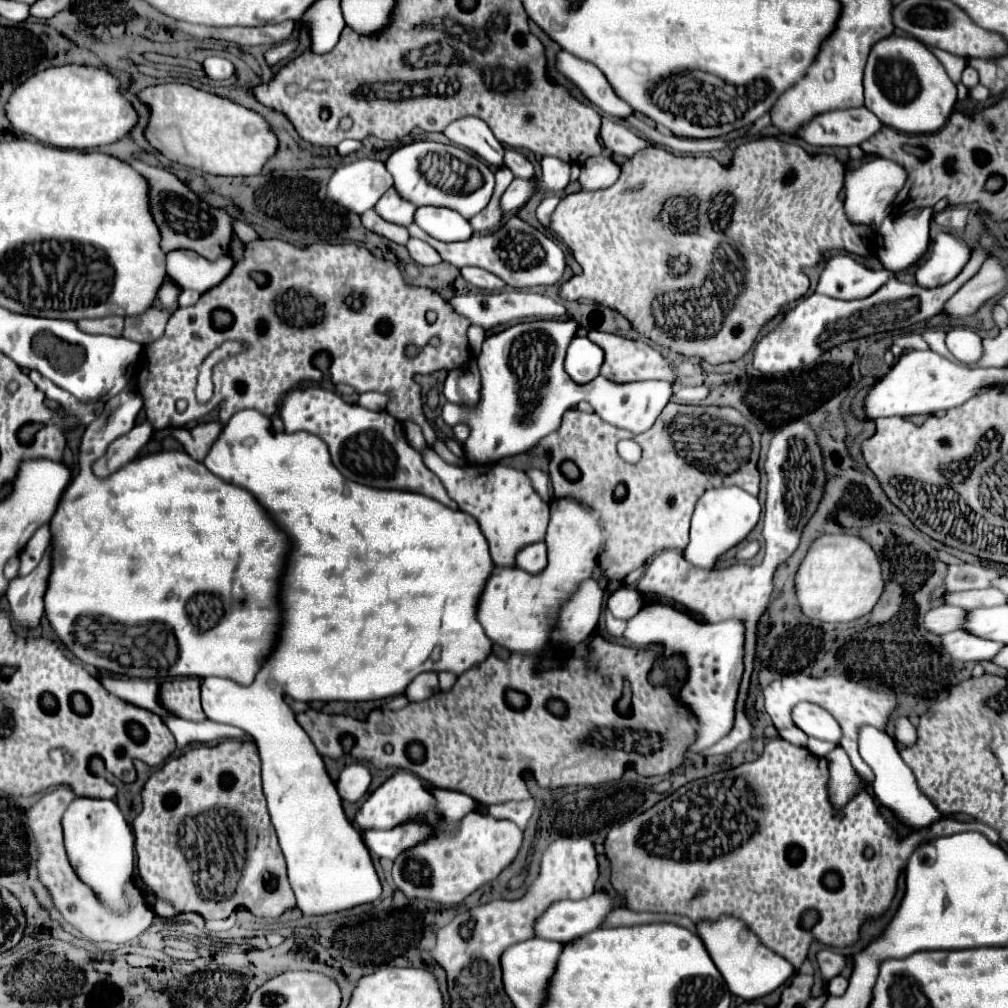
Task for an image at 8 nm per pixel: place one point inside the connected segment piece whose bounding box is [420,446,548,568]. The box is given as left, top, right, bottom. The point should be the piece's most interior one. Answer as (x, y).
(511, 515)

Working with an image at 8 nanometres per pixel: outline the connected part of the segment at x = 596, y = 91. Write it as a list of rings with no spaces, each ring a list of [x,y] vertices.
[[[562,50],[558,54],[556,68],[566,78],[570,78],[592,104],[602,108],[606,114],[616,116],[616,118],[628,118],[630,114],[634,114],[634,110],[624,100],[618,100],[616,92],[612,90],[606,76],[602,78],[602,70],[598,66],[594,66],[592,62],[582,60],[582,58],[572,56],[570,52]]]

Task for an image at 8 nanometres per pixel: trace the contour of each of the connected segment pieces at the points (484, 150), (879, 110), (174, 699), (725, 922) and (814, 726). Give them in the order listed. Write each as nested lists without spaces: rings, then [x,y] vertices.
[[[476,116],[458,118],[444,128],[444,136],[458,146],[466,146],[488,164],[502,166],[504,146],[494,138],[492,130],[484,120]]]
[[[888,36],[878,44],[874,44],[868,56],[868,64],[864,70],[864,98],[866,98],[864,106],[870,112],[874,112],[884,126],[896,128],[906,134],[920,134],[920,132],[934,132],[926,128],[942,128],[946,124],[956,104],[956,86],[948,78],[940,60],[920,40],[904,36]]]
[[[198,678],[173,679],[160,685],[160,702],[172,714],[186,720],[204,720],[200,708],[200,682]]]
[[[720,916],[718,920],[700,920],[696,924],[696,932],[702,938],[704,946],[708,948],[714,964],[720,968],[720,974],[724,976],[730,992],[736,996],[742,996],[744,1000],[756,1000],[758,996],[770,994],[774,988],[784,984],[793,976],[794,968],[782,956],[766,948],[756,934],[750,934],[750,940],[742,944],[738,940],[738,934],[742,928],[744,928],[742,920],[734,916]]]
[[[800,702],[792,710],[792,718],[800,730],[804,730],[808,736],[828,740],[834,744],[840,744],[842,728],[834,720],[834,716],[812,702]]]

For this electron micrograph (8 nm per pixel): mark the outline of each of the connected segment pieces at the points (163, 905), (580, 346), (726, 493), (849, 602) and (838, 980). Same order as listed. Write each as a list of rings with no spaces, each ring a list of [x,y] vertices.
[[[156,897],[153,909],[158,916],[168,919],[179,914],[173,905],[169,904],[166,900],[159,897]]]
[[[576,336],[566,354],[566,372],[576,384],[588,384],[600,374],[604,362],[604,350],[590,342],[586,336]]]
[[[728,486],[708,490],[696,504],[690,528],[690,542],[684,548],[684,558],[698,568],[712,570],[724,552],[740,544],[752,532],[752,528],[758,524],[758,518],[760,518],[758,498],[744,492],[742,488]]]
[[[820,536],[808,550],[796,574],[796,594],[802,612],[822,622],[852,622],[866,616],[884,592],[880,558],[860,536]]]
[[[838,975],[828,982],[828,992],[830,992],[832,996],[842,996],[846,992],[847,987],[848,980],[842,975]]]

